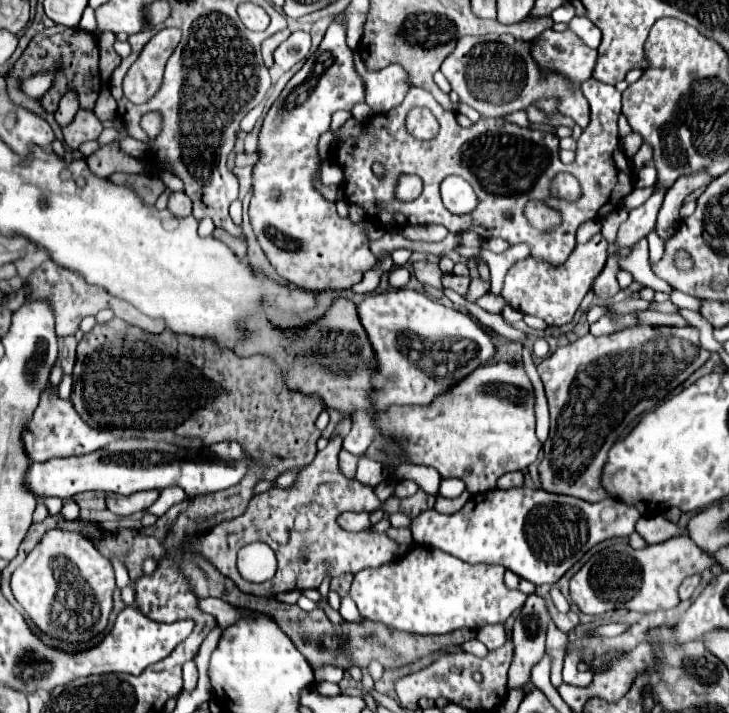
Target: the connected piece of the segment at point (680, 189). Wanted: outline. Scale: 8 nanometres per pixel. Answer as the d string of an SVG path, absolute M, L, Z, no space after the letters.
M695 173L693 177L681 177L681 181L677 181L677 185L673 185L669 189L669 193L665 195L665 201L663 201L663 207L659 211L659 217L657 217L657 225L655 225L655 233L663 239L663 243L667 243L677 227L679 227L679 209L683 205L683 199L695 191L697 187L703 187L703 185L709 185L711 177L707 173Z

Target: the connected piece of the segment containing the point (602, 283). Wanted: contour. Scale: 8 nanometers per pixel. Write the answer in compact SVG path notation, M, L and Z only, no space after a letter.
M611 255L603 267L603 271L599 273L599 277L595 279L595 295L601 297L601 299L607 299L607 297L613 297L621 287L617 283L617 273L621 271L619 267L619 259L617 255Z

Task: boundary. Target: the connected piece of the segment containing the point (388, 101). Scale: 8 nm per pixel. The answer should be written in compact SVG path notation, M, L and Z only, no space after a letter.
M355 51L355 67L361 73L367 87L367 105L373 113L385 113L401 103L405 91L409 91L409 83L405 81L405 71L397 65L387 67L383 71L367 71L359 53Z

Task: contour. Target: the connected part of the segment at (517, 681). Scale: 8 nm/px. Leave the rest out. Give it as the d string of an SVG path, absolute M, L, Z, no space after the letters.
M529 595L513 625L515 655L509 669L509 689L527 687L531 667L545 655L545 633L551 621L547 601L539 595Z

